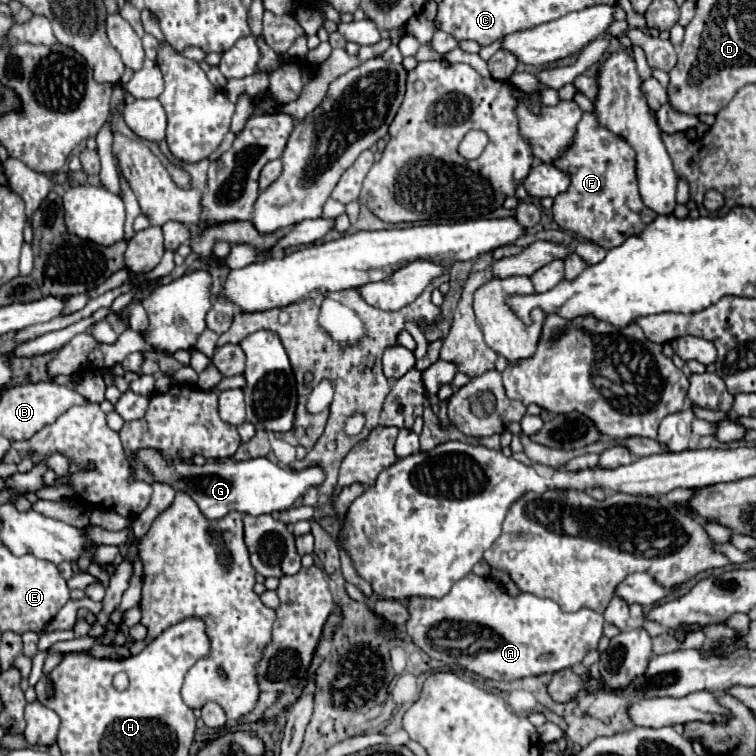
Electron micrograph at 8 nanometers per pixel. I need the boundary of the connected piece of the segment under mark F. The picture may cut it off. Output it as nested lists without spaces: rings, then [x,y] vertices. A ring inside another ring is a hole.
[[[594,112],[582,116],[572,148],[552,164],[570,178],[568,190],[560,192],[552,206],[554,222],[560,228],[610,250],[620,246],[628,236],[640,234],[656,218],[656,212],[642,202],[638,192],[634,148],[622,136],[608,132],[608,128],[596,120]]]

